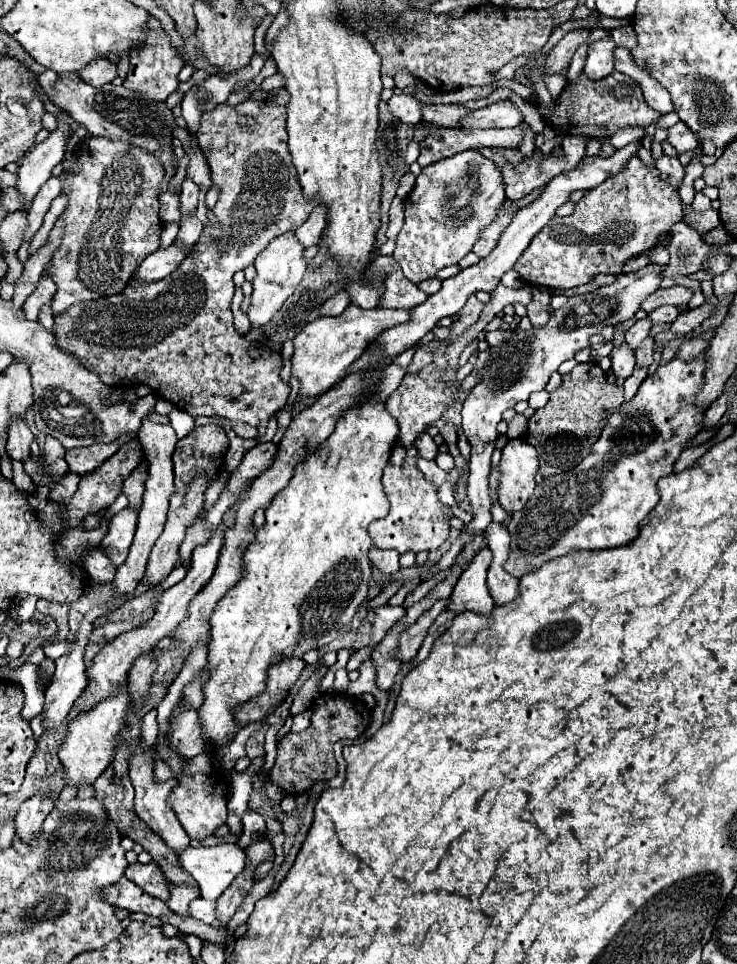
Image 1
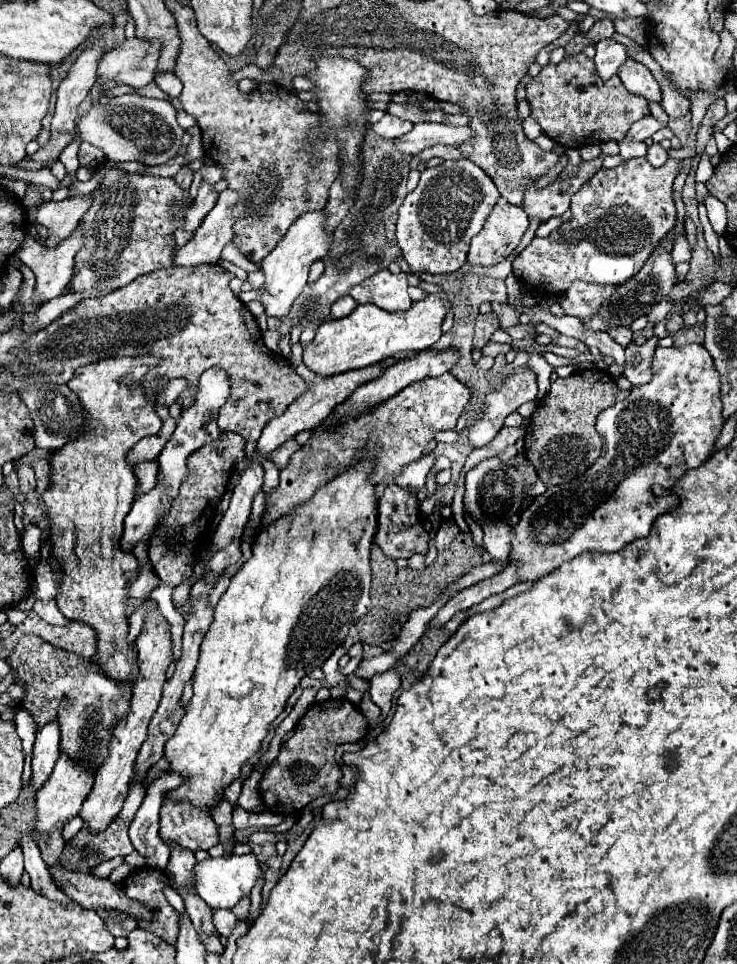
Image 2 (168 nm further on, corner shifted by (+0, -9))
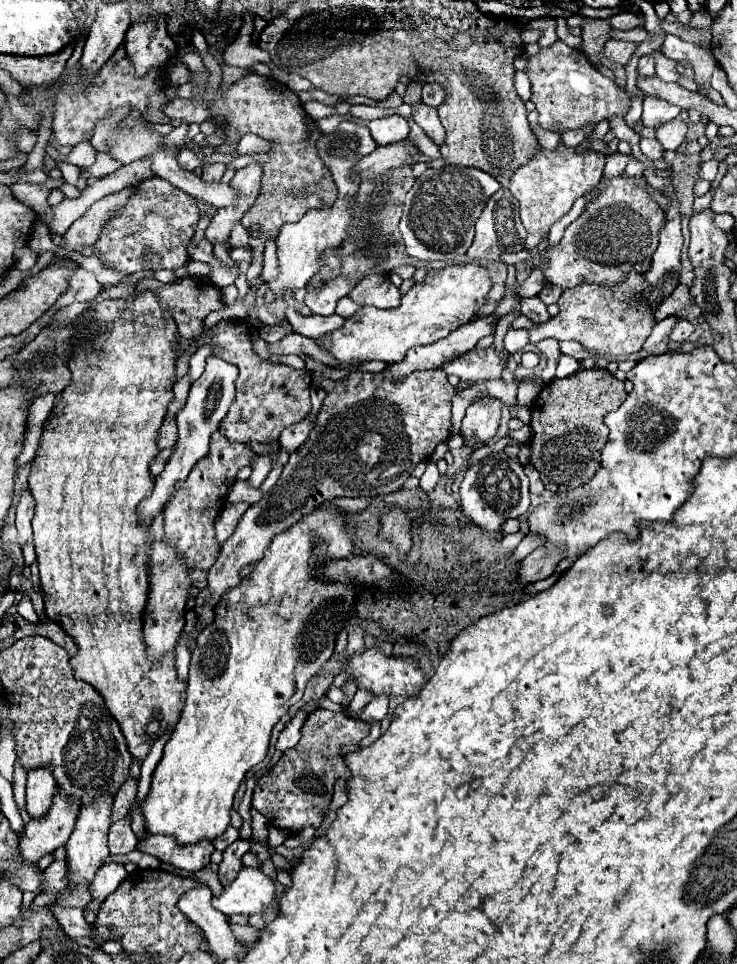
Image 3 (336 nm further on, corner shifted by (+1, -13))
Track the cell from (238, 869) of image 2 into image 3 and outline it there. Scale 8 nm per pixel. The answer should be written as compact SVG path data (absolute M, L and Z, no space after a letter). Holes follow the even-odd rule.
M243 866L235 880L223 886L219 896L213 896L211 904L225 916L233 914L261 914L275 898L275 886L269 876L259 868Z

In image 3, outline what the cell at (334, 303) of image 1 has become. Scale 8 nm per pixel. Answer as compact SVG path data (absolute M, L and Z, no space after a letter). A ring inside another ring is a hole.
M341 298L341 300L337 302L337 310L335 310L335 312L337 312L339 316L343 316L343 318L349 318L349 316L353 316L353 314L357 312L357 308L359 308L359 306L357 306L353 300Z

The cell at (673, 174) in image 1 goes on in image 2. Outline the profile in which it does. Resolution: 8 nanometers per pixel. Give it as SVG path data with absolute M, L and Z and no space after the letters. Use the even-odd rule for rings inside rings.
M650 144L648 146L648 154L646 154L646 160L652 164L652 166L662 166L666 160L668 160L668 154L666 154L666 150L660 146L660 144Z

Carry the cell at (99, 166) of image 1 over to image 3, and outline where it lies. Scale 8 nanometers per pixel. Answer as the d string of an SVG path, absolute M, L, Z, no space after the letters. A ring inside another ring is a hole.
M157 176L143 180L131 194L127 204L105 224L99 240L95 242L97 258L105 268L113 268L123 274L139 270L177 270L187 258L185 240L193 238L199 222L199 208L195 200Z

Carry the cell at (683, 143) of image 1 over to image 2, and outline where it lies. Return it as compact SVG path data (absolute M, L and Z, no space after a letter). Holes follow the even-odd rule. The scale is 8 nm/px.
M632 158L620 166L598 170L572 196L572 220L556 228L548 238L534 238L512 262L512 272L534 294L562 294L574 280L592 284L624 284L638 274L658 242L672 232L676 224L676 208L672 200L672 182L680 170L678 160L666 160L664 166L654 168L646 158Z

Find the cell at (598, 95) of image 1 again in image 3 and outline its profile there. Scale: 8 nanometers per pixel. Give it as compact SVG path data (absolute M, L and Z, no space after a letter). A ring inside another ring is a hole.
M557 40L551 48L541 48L537 56L531 56L527 74L533 92L531 102L539 112L539 126L545 130L551 130L553 124L559 124L559 134L581 130L601 120L623 116L631 106L633 96L627 90L619 88L611 78L603 76L583 52L569 48L561 40Z

